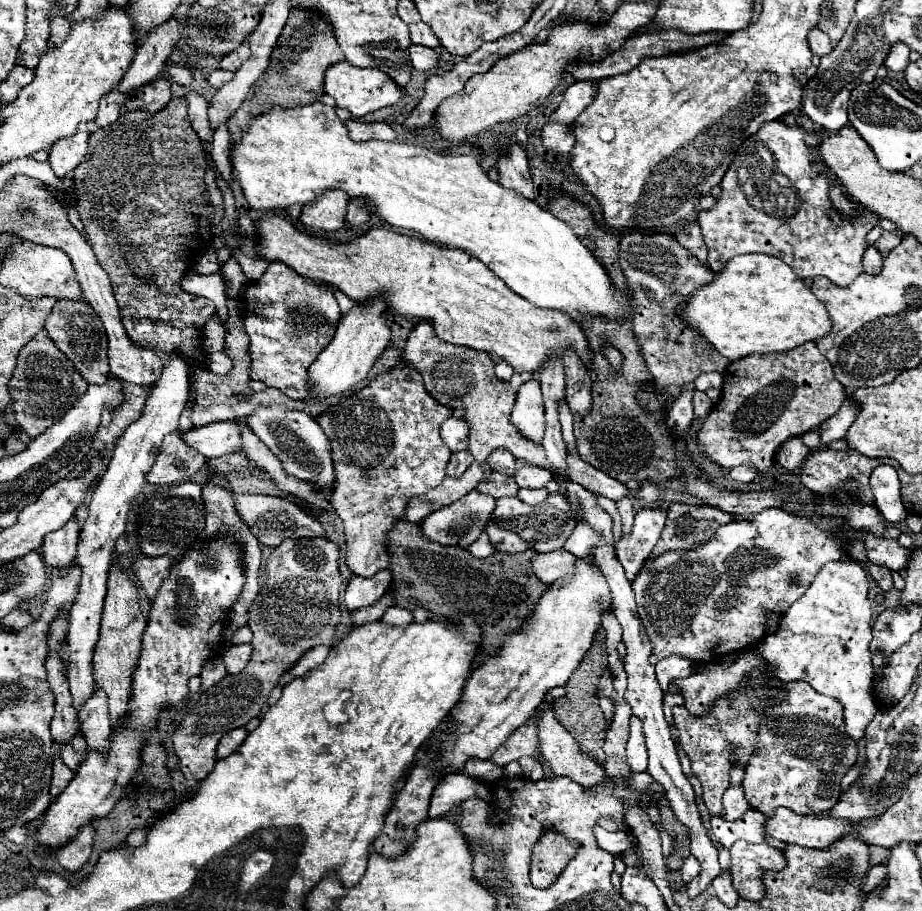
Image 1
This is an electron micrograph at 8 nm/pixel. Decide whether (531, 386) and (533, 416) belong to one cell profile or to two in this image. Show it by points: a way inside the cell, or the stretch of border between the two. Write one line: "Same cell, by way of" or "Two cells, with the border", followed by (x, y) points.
Same cell, by way of (523, 403)

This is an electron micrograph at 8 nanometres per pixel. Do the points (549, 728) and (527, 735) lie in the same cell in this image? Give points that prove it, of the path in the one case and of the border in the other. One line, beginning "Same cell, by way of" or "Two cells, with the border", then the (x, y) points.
Two cells, with the border (539, 716), (539, 753), (542, 755), (542, 758), (550, 765), (550, 768), (553, 770), (553, 773), (555, 774), (555, 777)

